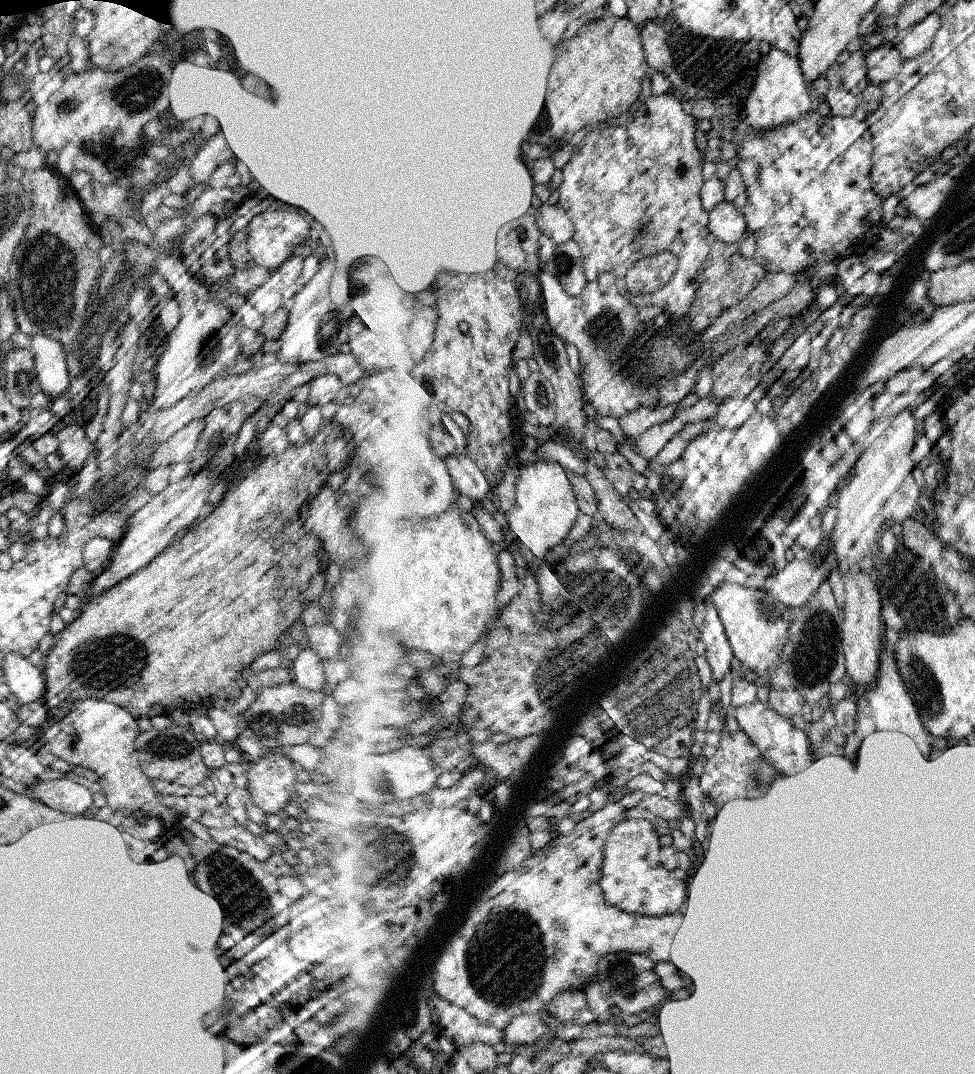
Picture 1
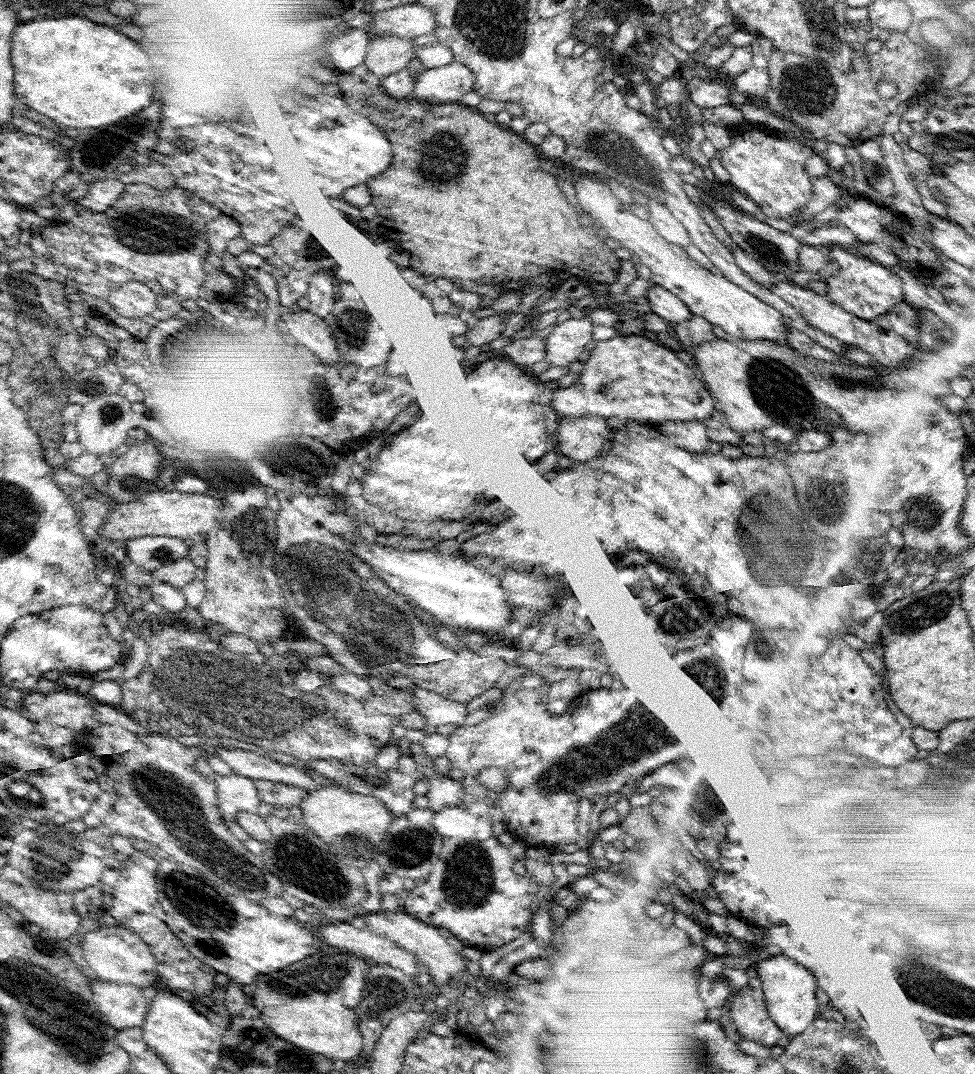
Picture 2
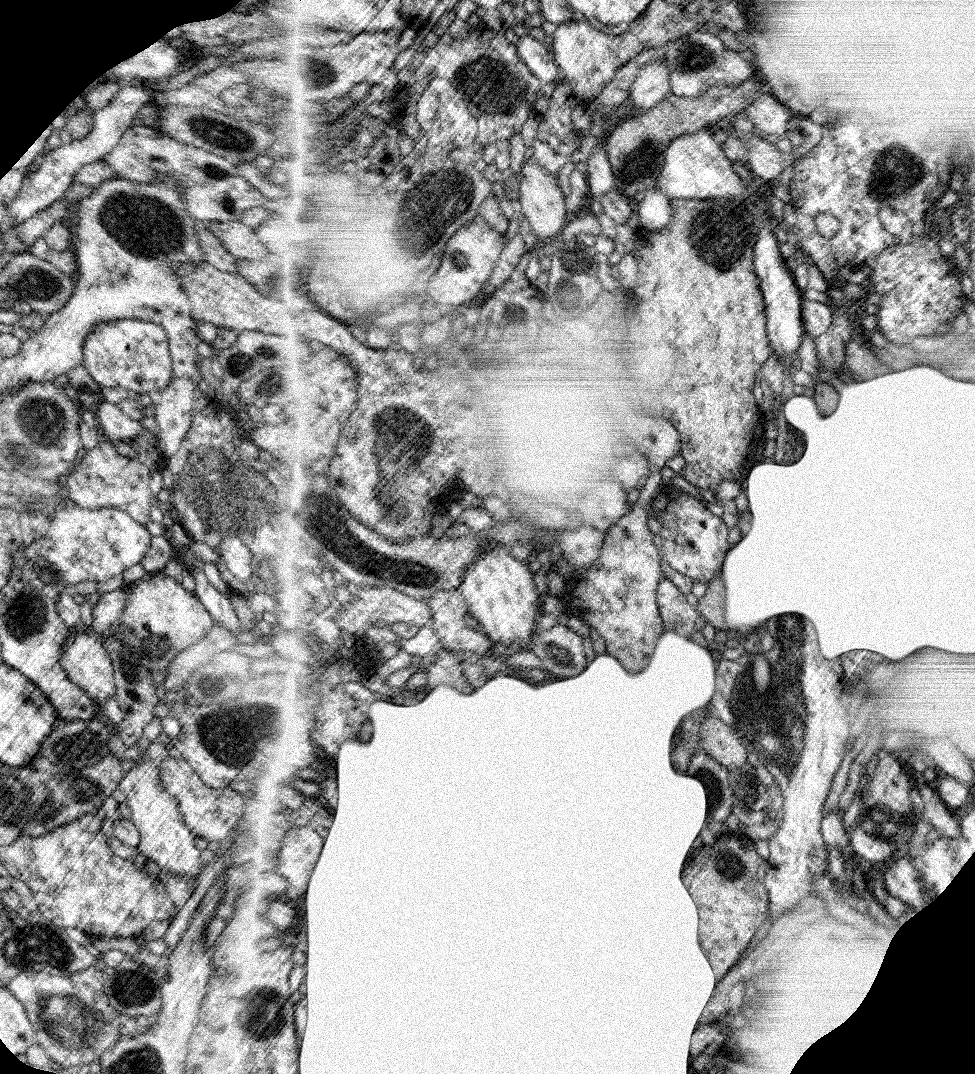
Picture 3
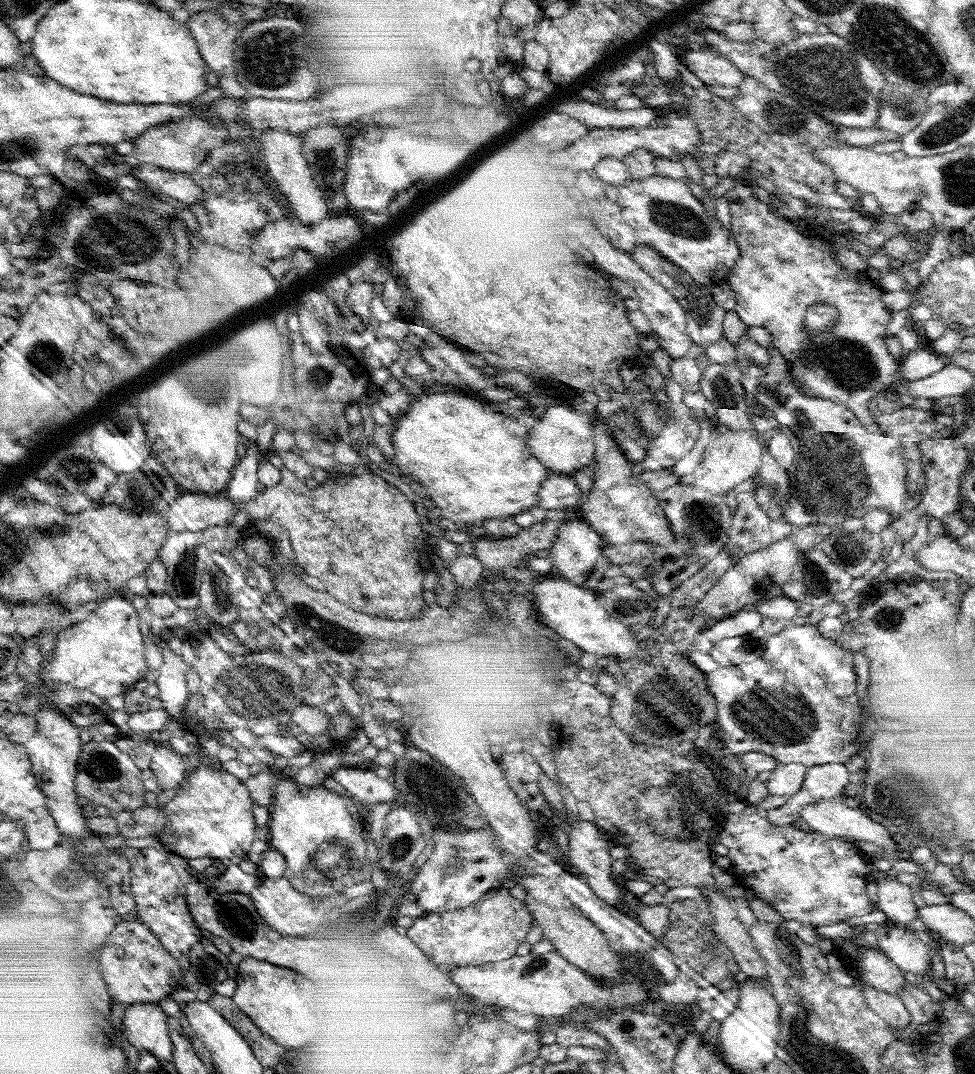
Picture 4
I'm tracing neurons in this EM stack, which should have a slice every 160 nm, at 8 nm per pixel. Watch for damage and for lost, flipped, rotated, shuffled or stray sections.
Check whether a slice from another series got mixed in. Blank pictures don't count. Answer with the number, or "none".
none

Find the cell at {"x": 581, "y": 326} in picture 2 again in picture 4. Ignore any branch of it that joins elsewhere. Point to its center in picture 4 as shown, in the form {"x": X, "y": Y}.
{"x": 563, "y": 441}

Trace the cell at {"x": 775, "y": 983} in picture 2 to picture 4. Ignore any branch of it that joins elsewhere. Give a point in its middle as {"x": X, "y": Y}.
{"x": 748, "y": 1041}

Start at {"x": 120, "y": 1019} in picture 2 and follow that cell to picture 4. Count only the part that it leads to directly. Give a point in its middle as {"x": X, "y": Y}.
{"x": 147, "y": 1028}

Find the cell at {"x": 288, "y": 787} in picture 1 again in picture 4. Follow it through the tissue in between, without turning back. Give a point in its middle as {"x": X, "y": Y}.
{"x": 249, "y": 287}

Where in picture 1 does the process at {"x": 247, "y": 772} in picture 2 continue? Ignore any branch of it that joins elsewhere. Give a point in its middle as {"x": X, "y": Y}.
{"x": 718, "y": 651}

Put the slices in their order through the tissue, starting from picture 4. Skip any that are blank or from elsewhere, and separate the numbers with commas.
4, 3, 1, 2

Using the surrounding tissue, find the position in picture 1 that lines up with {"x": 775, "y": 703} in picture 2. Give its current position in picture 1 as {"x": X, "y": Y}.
{"x": 636, "y": 249}

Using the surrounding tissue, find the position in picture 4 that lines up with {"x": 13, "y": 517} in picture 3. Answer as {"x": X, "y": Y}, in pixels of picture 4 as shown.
{"x": 150, "y": 845}

